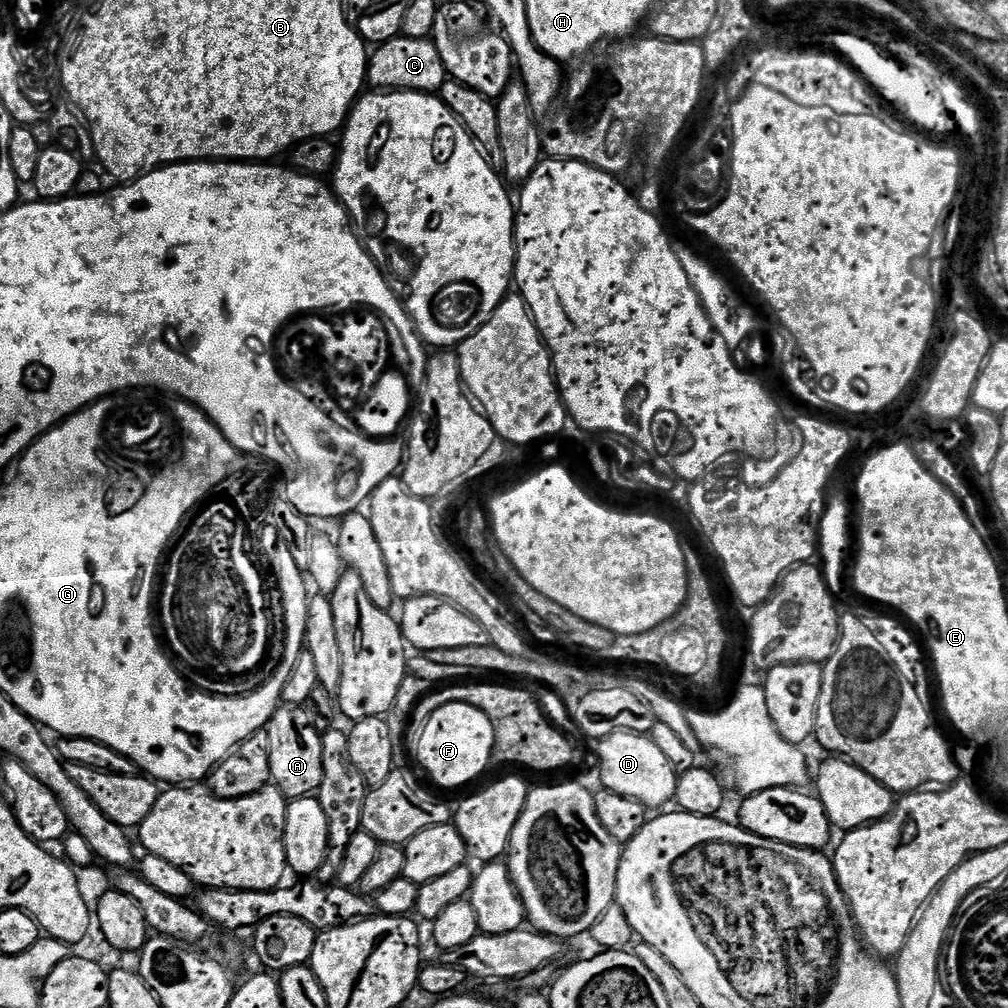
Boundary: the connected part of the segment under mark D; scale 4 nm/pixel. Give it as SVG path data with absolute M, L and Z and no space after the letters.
M619 732L599 741L598 748L600 748L600 776L604 779L603 787L607 791L626 794L626 798L642 802L649 810L660 810L673 803L678 774L674 766L670 766L666 754L662 754L658 746L654 746L651 735Z

